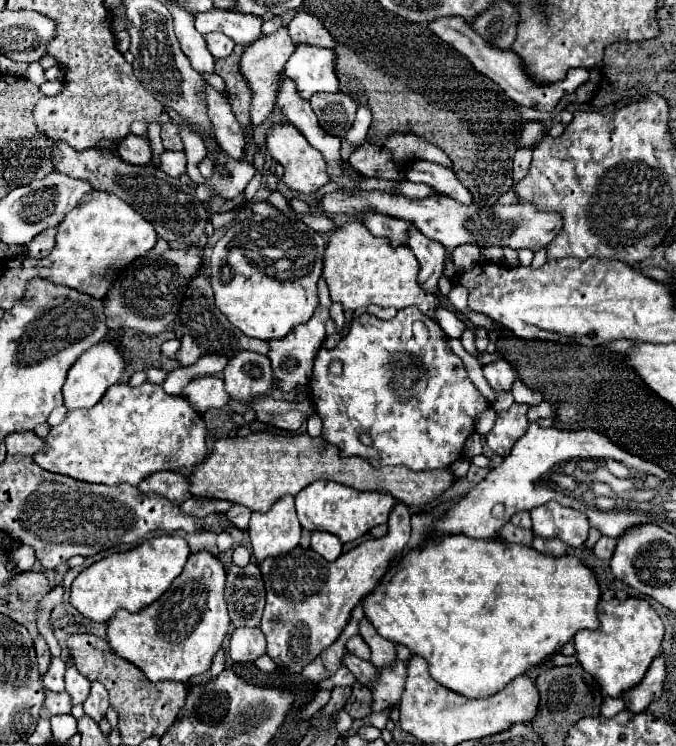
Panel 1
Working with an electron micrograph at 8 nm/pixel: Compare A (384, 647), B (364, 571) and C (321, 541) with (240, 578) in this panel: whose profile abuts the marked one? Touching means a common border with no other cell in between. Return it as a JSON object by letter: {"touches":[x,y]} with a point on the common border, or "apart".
{"A":"apart","B":{"touches":[265,593]},"C":"apart"}

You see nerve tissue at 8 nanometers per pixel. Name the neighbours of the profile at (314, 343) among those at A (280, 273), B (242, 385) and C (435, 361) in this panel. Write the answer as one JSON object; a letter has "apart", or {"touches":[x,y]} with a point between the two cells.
{"A":{"touches":[295,326]},"B":{"touches":[273,370]},"C":{"touches":[312,366]}}

